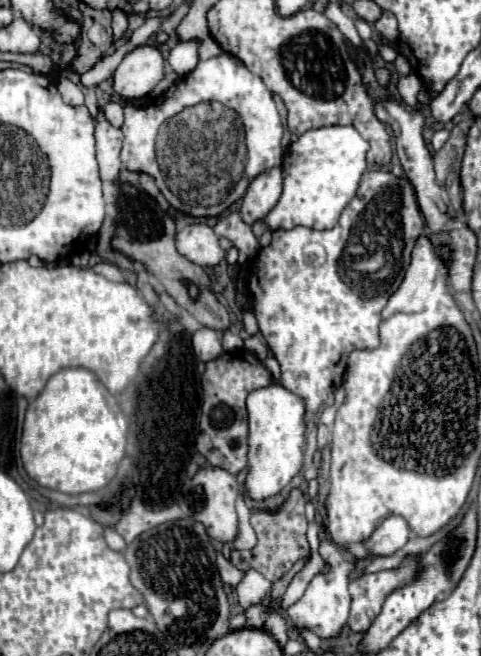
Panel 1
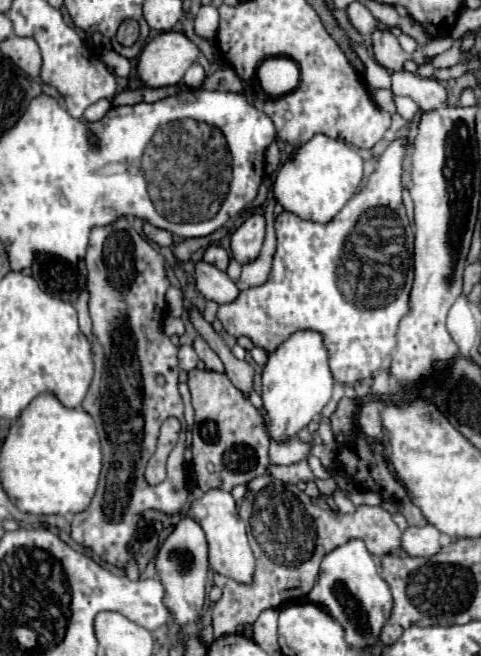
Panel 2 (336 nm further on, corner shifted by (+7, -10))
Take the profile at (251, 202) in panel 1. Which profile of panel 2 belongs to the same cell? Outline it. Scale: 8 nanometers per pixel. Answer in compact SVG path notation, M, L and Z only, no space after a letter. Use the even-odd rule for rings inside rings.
M261 214L249 216L231 236L231 252L239 264L253 262L263 246L265 218Z

